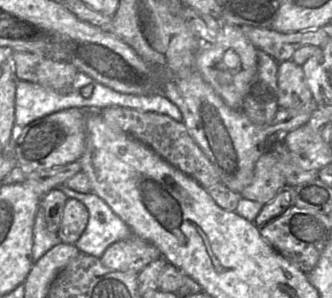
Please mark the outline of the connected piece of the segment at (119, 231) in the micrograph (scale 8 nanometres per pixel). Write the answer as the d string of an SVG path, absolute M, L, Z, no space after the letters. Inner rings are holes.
M65 184L57 188L68 198L80 201L88 210L88 224L81 237L74 243L81 253L100 258L111 244L134 235L127 224L95 193L79 193Z

